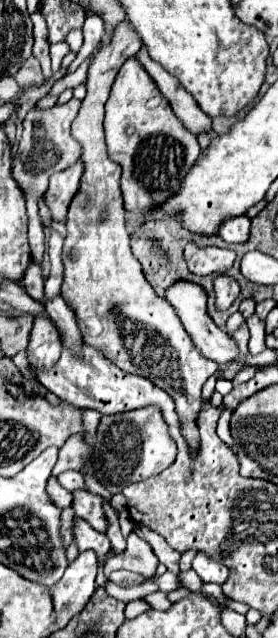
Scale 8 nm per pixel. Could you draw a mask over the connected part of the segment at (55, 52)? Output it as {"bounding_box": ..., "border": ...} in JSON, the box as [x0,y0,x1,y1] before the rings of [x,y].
{"bounding_box":[50,41,70,68],"border":[[[63,41],[50,45],[51,68],[60,67],[63,58],[69,53],[70,47]]]}

